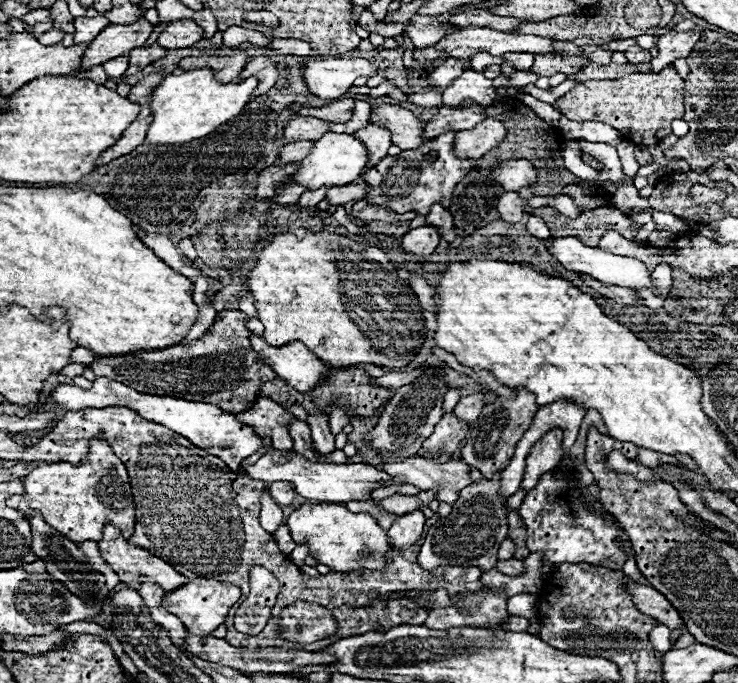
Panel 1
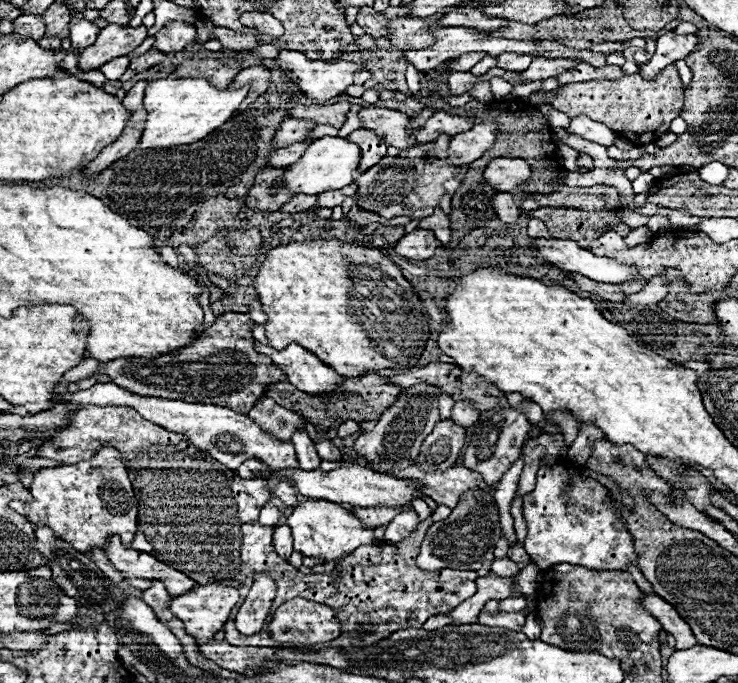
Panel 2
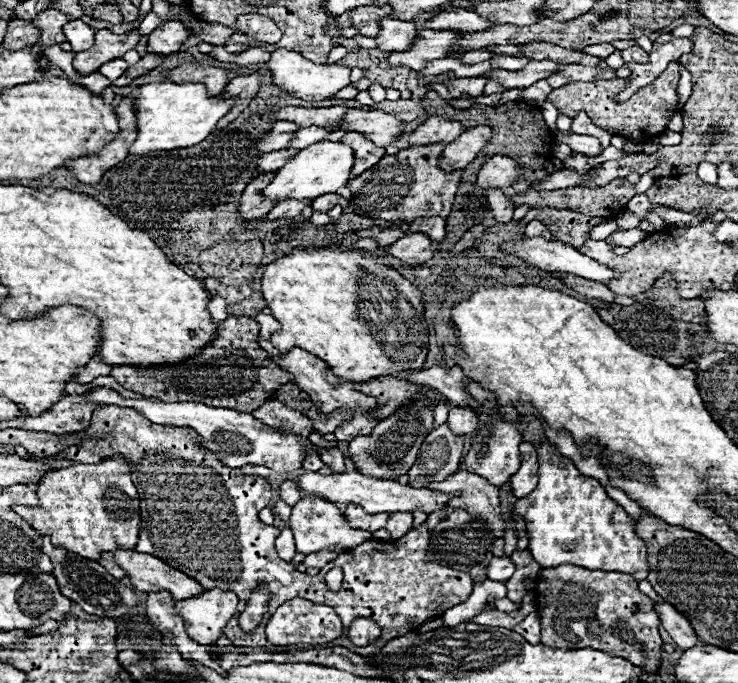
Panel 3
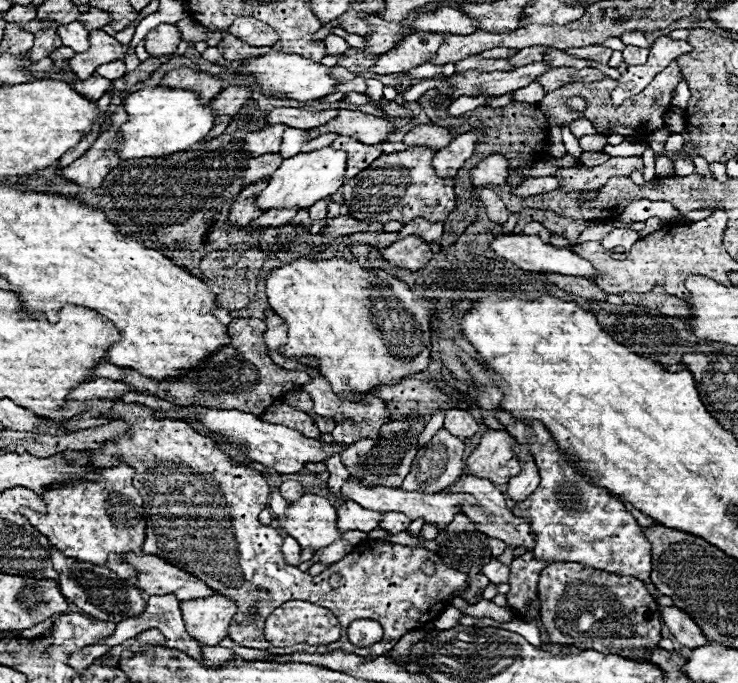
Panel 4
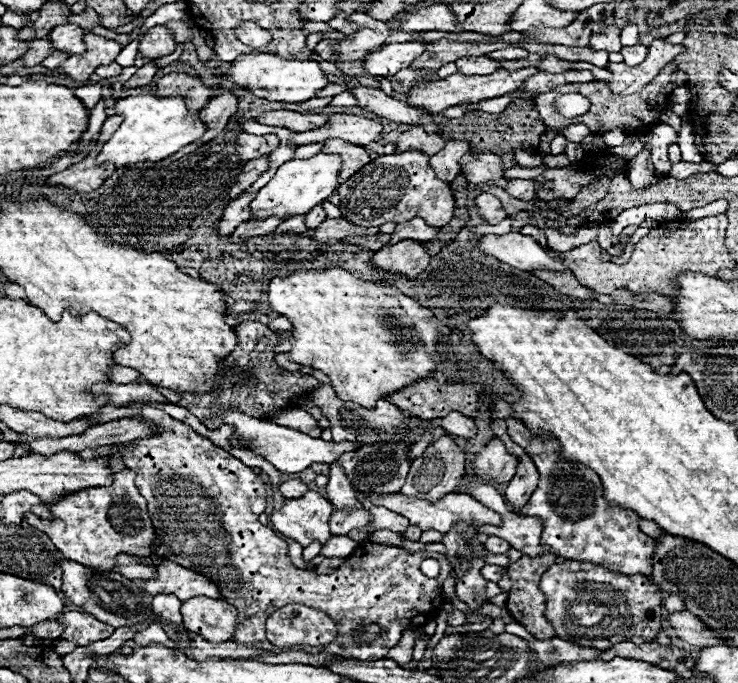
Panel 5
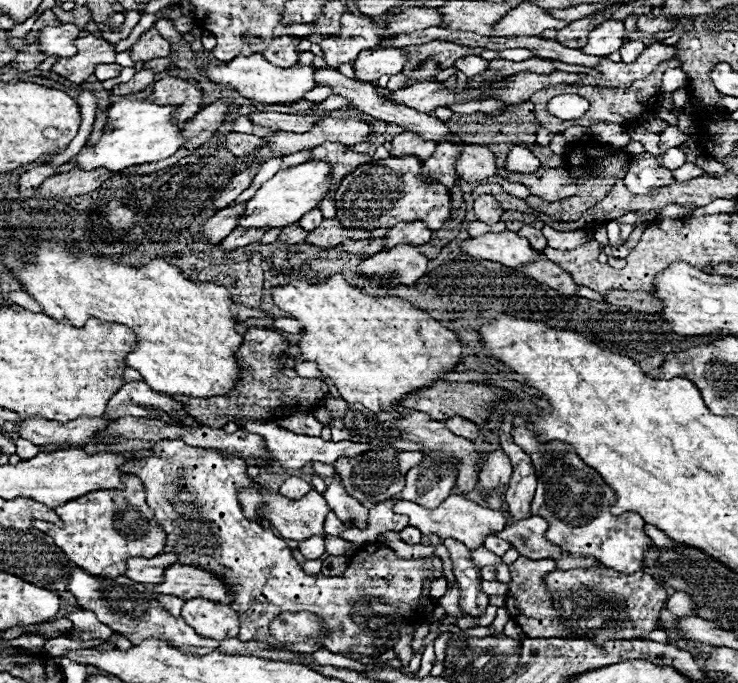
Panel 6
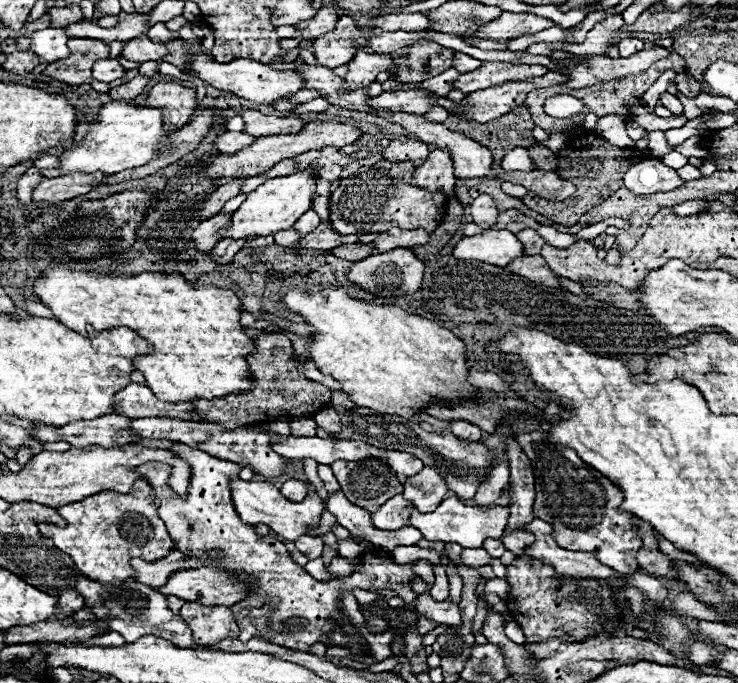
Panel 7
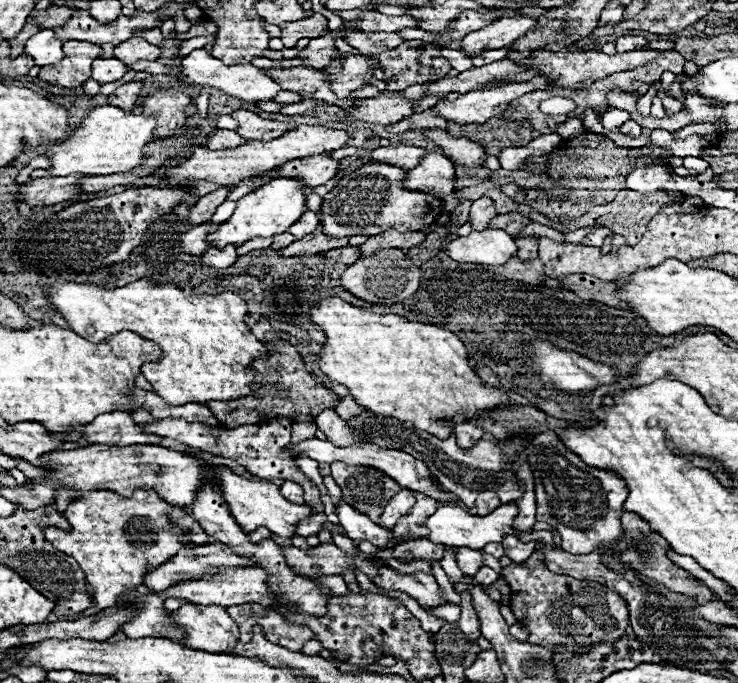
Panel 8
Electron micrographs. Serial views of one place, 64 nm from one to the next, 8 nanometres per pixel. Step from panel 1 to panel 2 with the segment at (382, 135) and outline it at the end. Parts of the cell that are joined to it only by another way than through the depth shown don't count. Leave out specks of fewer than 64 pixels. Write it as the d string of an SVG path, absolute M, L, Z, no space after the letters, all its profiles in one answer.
M354 130L346 136L346 140L352 140L354 144L360 144L360 152L364 152L364 160L360 160L360 174L378 164L386 156L386 144L372 132L372 130Z

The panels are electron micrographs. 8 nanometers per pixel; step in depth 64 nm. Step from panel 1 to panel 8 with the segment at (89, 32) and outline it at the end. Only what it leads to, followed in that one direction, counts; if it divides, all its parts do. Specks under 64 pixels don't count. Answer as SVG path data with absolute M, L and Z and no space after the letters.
M40 30L32 38L28 38L22 54L32 56L34 62L36 62L36 66L58 64L64 58L62 42L56 40L56 36L54 36L52 30Z

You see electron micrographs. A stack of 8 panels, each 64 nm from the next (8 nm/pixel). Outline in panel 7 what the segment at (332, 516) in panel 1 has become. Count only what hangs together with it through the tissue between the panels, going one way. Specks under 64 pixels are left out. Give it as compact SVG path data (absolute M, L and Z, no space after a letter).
M236 478L230 484L230 496L232 496L234 508L236 508L238 516L244 520L244 524L254 524L254 526L266 524L270 530L274 530L288 542L294 542L296 538L304 536L304 528L316 526L320 520L320 514L324 512L324 504L318 498L318 494L306 496L302 502L290 502L270 482L248 482L248 480Z

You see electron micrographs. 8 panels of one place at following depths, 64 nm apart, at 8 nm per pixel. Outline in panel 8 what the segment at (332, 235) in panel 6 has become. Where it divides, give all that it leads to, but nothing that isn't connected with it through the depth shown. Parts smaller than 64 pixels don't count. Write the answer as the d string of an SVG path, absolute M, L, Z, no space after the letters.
M318 226L312 234L304 236L302 240L292 242L290 246L282 248L278 254L284 258L292 258L292 256L314 256L314 254L322 254L334 248L342 248L348 246L348 238L330 238L322 232L322 228Z

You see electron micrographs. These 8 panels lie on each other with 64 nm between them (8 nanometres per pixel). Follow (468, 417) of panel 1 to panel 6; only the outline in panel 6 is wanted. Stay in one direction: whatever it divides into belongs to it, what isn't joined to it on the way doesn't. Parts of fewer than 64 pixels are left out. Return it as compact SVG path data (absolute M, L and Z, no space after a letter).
M460 416L448 418L448 420L446 420L446 426L448 426L450 432L454 432L456 436L464 436L464 438L468 438L468 440L476 440L478 434L480 434L480 430L478 430L476 424L472 424L470 420L464 420L464 418L460 418Z

